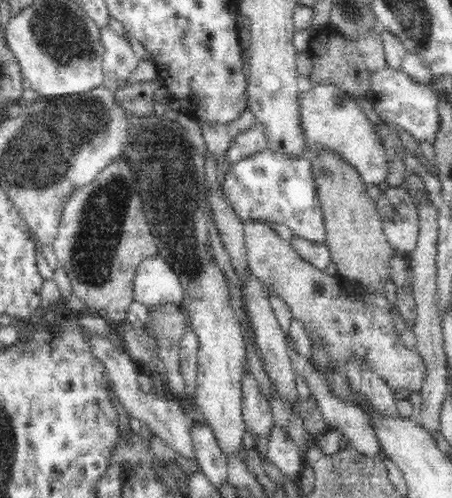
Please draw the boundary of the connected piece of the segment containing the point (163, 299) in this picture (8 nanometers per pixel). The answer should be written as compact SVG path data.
M159 254L144 256L134 269L131 289L134 301L147 307L180 303L180 280Z

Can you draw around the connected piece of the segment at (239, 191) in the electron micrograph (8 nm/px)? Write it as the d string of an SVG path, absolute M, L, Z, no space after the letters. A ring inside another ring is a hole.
M266 144L238 160L220 178L220 195L245 223L260 221L287 226L298 238L320 243L324 238L323 211L312 160L302 152L274 150Z

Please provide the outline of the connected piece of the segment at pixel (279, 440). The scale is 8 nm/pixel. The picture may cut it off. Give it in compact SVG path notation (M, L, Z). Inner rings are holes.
M273 423L264 448L267 459L291 479L298 481L304 460L298 453L298 446L288 432L278 423Z

